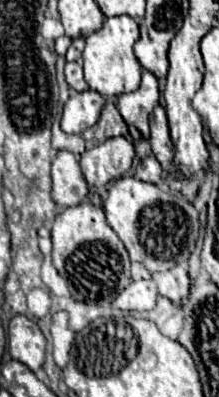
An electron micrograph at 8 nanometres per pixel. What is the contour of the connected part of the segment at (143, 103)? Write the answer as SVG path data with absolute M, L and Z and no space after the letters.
M143 71L139 89L117 97L117 107L127 125L135 125L141 137L149 137L149 115L159 103L157 77L151 71Z

